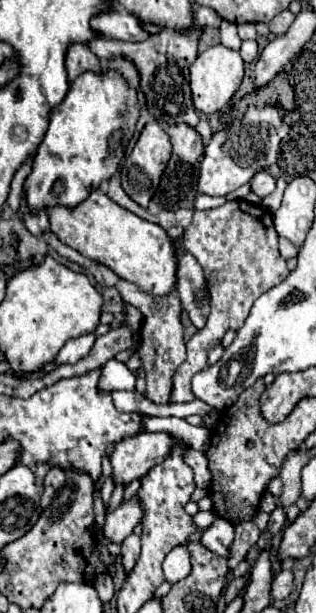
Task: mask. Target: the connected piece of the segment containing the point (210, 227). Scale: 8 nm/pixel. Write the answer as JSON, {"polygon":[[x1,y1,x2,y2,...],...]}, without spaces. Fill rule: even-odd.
{"polygon":[[227,201,211,211,195,211,193,223,183,233,183,247,197,259,207,275,211,289,211,313,205,327,187,341,187,361,175,373,171,401,183,403,195,399,191,379,197,371,207,367,207,353,221,343,225,331,237,331,243,325,251,303,255,303,263,291,269,291,289,275,285,259,277,249,277,237,271,213,249,201]]}

